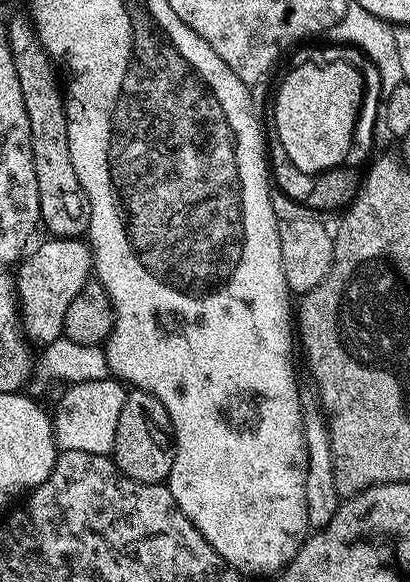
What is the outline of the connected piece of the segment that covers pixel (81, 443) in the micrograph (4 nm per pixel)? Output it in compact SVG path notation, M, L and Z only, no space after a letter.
M105 378L98 382L72 384L64 391L51 419L57 449L60 452L83 450L99 456L109 455L113 448L118 416L128 393L125 385L114 378Z

